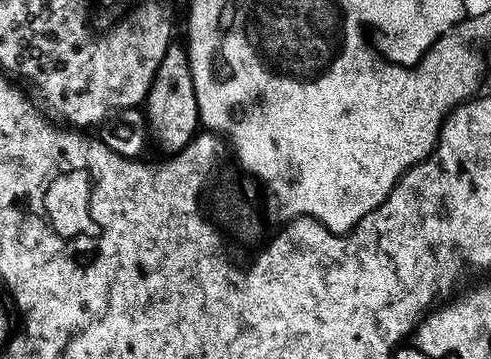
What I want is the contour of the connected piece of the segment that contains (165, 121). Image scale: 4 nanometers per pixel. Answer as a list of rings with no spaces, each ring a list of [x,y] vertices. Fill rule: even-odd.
[[[173,41],[166,50],[155,79],[151,82],[150,91],[144,99],[143,112],[150,140],[156,142],[167,155],[180,151],[195,137],[200,124],[199,110],[187,50],[182,42]]]

